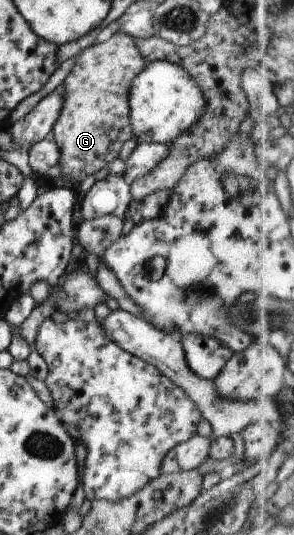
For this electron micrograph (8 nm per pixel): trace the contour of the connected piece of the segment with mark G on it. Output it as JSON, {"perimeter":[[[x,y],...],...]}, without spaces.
{"perimeter":[[[116,31],[105,41],[82,49],[61,84],[62,108],[50,133],[60,151],[57,168],[62,166],[62,175],[74,180],[75,187],[84,176],[94,174],[118,157],[120,146],[132,138],[127,96],[132,79],[146,66],[135,45],[137,40],[138,37]]]}

